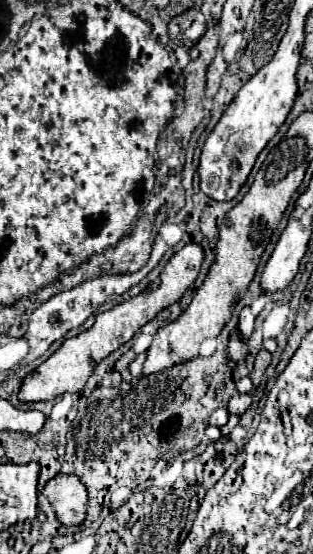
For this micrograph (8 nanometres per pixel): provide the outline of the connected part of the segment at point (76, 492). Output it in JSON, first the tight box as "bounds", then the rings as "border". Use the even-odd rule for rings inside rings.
{"bounds":[43,475,87,525],"border":[[[55,475],[43,489],[63,525],[79,525],[87,515],[87,487],[77,475]]]}

